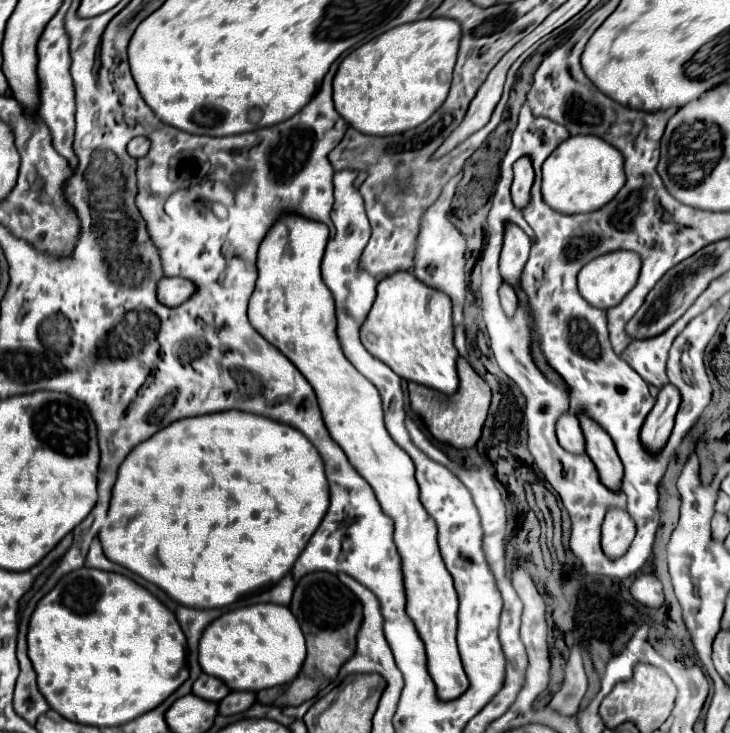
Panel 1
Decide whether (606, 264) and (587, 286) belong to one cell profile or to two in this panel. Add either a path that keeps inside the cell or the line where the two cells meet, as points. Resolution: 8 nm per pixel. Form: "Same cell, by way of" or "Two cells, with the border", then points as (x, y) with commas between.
Same cell, by way of (586, 285)

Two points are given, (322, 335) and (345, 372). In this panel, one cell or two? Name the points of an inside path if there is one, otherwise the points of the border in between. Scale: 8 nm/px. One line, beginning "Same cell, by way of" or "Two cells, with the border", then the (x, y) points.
Same cell, by way of (324, 359)

